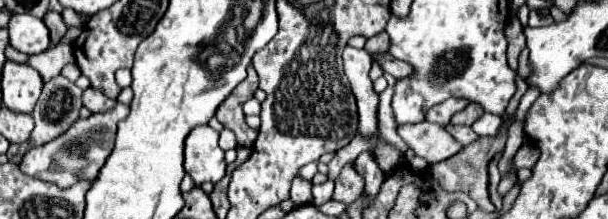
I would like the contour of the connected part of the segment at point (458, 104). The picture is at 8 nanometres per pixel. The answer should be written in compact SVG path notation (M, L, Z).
M449 98L449 100L433 106L433 108L429 110L429 118L431 118L433 122L441 124L441 126L447 126L449 120L451 120L451 116L453 116L455 112L463 110L467 104L469 104L469 102L463 100L463 98Z

